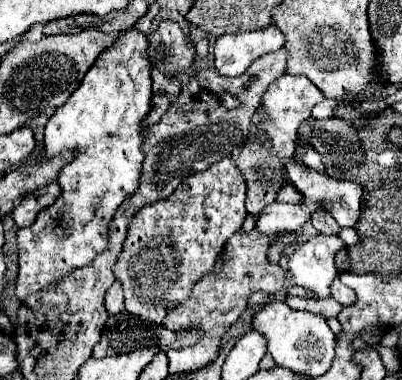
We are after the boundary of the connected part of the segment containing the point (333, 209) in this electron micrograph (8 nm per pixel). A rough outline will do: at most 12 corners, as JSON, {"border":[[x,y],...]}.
{"border":[[295,159],[285,165],[319,233],[337,235],[361,215],[361,185]]}

